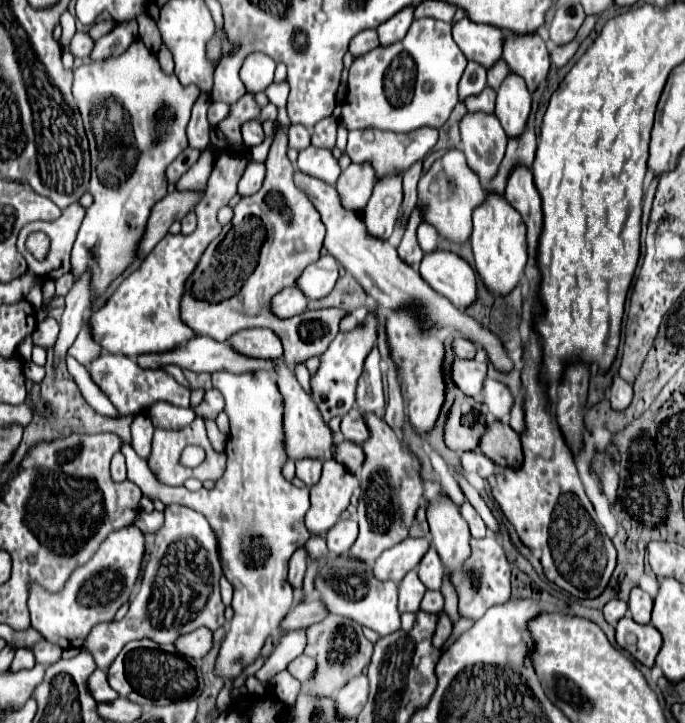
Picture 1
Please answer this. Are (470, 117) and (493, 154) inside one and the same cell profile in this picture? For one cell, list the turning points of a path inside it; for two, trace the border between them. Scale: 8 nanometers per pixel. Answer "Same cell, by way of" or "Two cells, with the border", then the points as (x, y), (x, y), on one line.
Same cell, by way of (483, 136)

